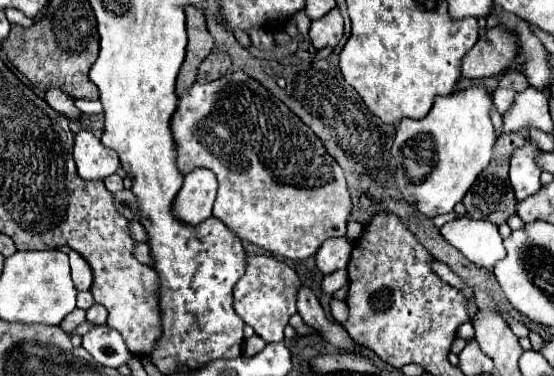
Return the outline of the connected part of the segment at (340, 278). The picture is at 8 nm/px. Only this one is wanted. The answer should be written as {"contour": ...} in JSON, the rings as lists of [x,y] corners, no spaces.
{"contour":[[[341,268],[341,270],[337,270],[337,272],[333,272],[333,274],[327,274],[325,278],[323,278],[323,282],[321,282],[321,290],[325,292],[325,294],[335,294],[341,286],[345,286],[347,284],[347,270],[345,268]]]}

